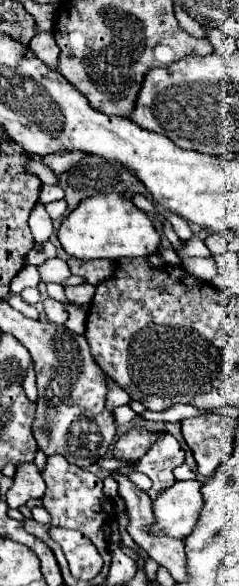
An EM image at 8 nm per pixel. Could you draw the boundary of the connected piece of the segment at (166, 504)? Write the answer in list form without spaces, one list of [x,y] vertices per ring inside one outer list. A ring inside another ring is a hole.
[[[197,480],[175,482],[153,502],[155,522],[147,528],[147,532],[183,540],[195,528],[201,508],[201,484]]]

